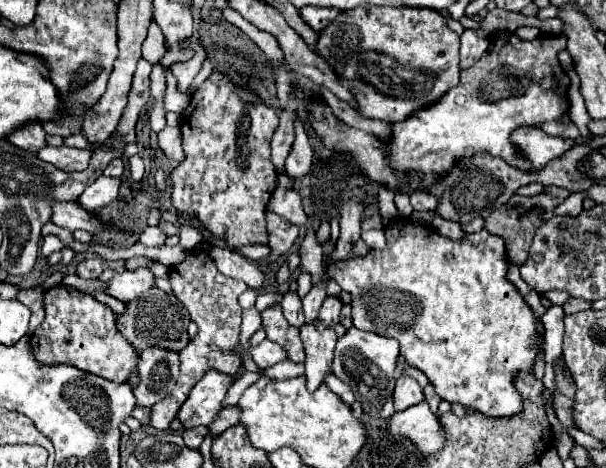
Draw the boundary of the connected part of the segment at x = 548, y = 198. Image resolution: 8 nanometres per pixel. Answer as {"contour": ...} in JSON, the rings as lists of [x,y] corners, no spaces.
{"contour":[[[544,187],[542,193],[534,195],[534,197],[522,197],[522,195],[512,195],[510,201],[492,211],[488,217],[486,217],[486,223],[484,223],[484,229],[490,231],[492,235],[498,235],[504,239],[504,245],[506,245],[506,259],[510,259],[510,263],[514,265],[522,265],[526,261],[526,253],[530,249],[530,241],[536,233],[536,229],[546,223],[552,215],[554,215],[554,209],[570,195],[570,191],[566,189],[560,189],[560,187]]]}

